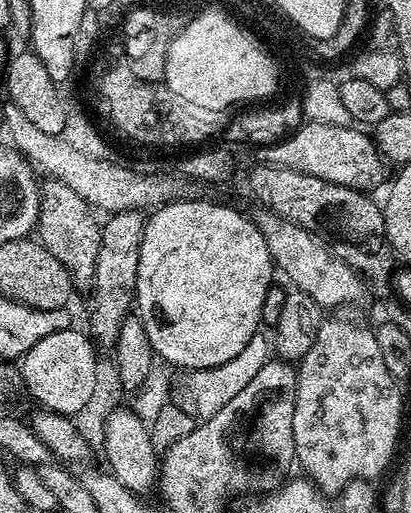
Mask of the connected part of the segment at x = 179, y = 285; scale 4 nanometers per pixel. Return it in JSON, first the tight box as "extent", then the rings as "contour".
{"extent":[135,199,275,371],"contour":[[[176,199],[163,204],[156,211],[148,214],[142,231],[142,241],[139,247],[138,279],[135,294],[135,313],[140,317],[143,327],[147,331],[147,339],[151,343],[154,354],[161,357],[169,365],[178,365],[181,371],[207,369],[219,367],[234,359],[239,351],[247,345],[253,333],[258,332],[261,325],[261,312],[263,311],[263,299],[267,299],[267,291],[274,284],[275,266],[273,257],[267,251],[267,243],[259,231],[256,220],[244,217],[237,209],[229,205],[216,205],[213,201],[183,201]]]}

